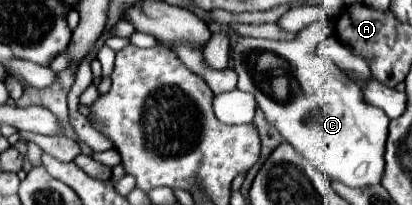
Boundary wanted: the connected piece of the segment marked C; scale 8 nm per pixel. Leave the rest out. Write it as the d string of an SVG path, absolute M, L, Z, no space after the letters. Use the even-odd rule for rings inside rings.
M318 21L302 29L292 41L238 37L232 45L234 71L238 73L238 89L248 91L256 97L256 103L262 109L266 121L280 131L280 135L296 149L300 157L304 157L318 171L346 187L366 189L382 181L384 145L388 137L390 119L384 111L370 107L362 99L358 87L354 87L350 79L344 79L342 71L338 71L338 67L330 59L316 53L316 45L318 41L322 41L324 35L328 35L328 25L324 21Z

